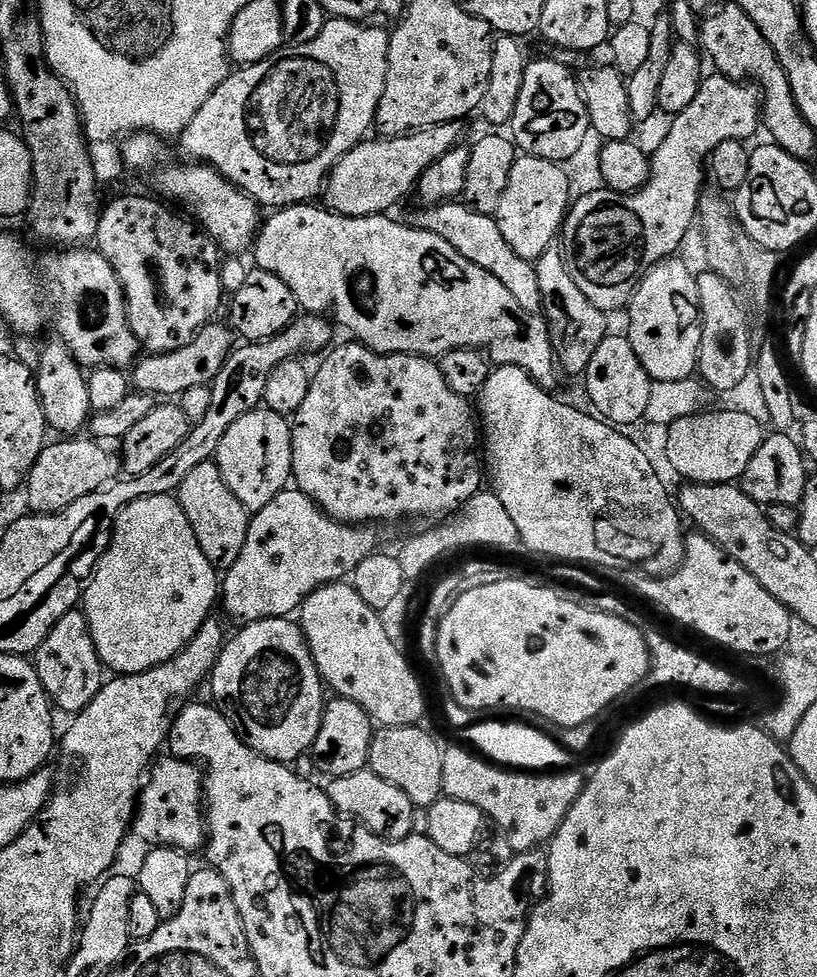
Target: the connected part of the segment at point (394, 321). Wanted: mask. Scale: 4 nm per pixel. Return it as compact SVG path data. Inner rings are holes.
M309 202L307 204L294 204L290 208L273 211L269 215L272 217L268 221L265 219L259 225L254 243L255 267L261 272L269 272L282 278L282 282L286 282L286 286L290 286L297 305L305 313L329 314L328 312L332 312L333 317L331 316L331 319L337 325L340 323L346 331L353 332L356 335L353 337L364 347L372 349L373 352L387 352L389 354L405 352L408 356L439 358L446 355L447 352L453 352L459 348L475 348L483 350L493 365L518 366L522 370L526 370L526 374L530 374L530 378L538 387L549 390L555 389L554 386L559 382L561 373L558 371L556 351L552 349L552 339L548 333L547 323L543 319L537 318L533 313L522 310L522 306L518 306L518 302L514 302L514 294L510 294L510 290L506 290L506 286L502 286L502 282L498 282L498 278L494 278L494 274L482 270L482 266L474 266L474 262L470 262L466 258L462 258L462 254L458 254L458 250L454 250L454 246L450 246L450 242L446 242L446 238L438 238L438 234L430 234L415 226L407 228L406 225L391 220L393 218L391 215L339 216L337 212L331 211L327 207L315 208L316 206L315 203Z

